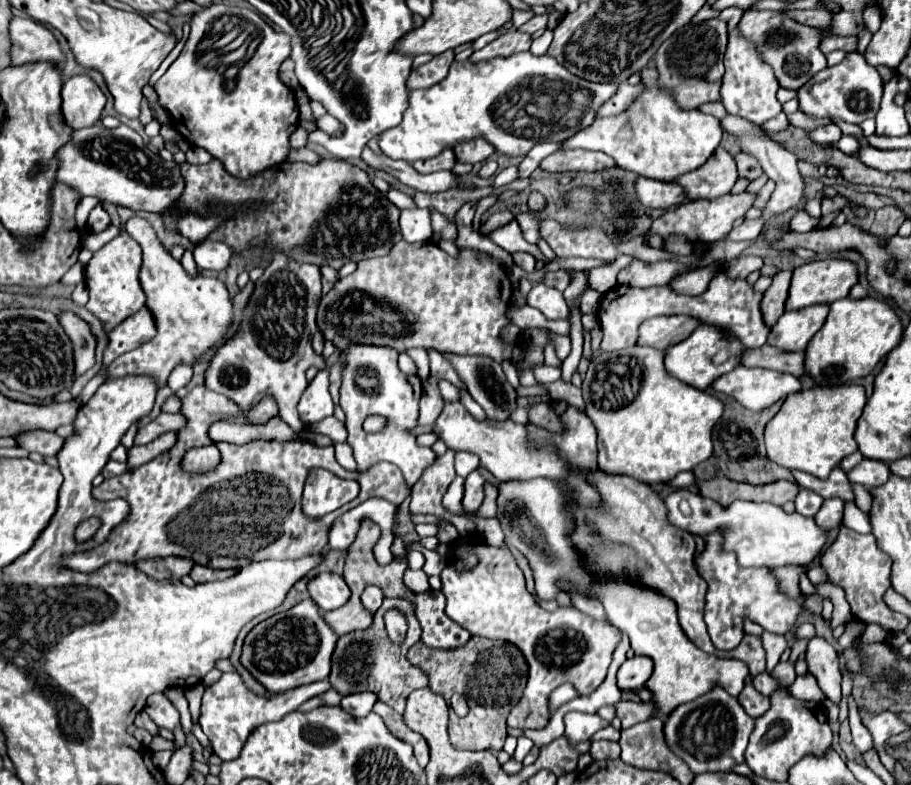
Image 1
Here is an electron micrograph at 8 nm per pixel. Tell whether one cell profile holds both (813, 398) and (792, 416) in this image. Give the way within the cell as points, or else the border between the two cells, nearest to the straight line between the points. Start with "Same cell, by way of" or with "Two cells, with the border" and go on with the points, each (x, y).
Same cell, by way of (804, 408)

